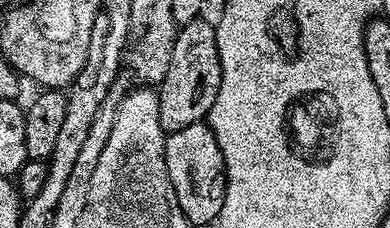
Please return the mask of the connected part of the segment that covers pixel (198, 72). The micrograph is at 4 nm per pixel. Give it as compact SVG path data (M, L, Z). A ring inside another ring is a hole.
M203 19L190 20L178 29L179 33L171 44L171 57L167 60L167 69L162 69L161 79L157 84L161 126L167 134L206 121L217 98L217 90L221 86L223 75L221 58L217 54L215 24Z

